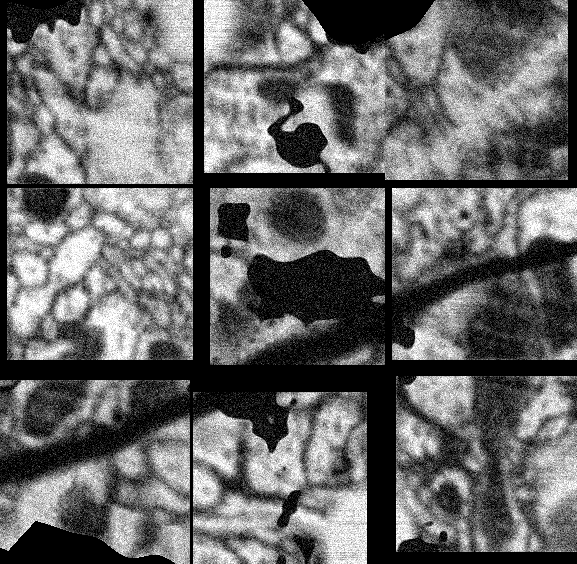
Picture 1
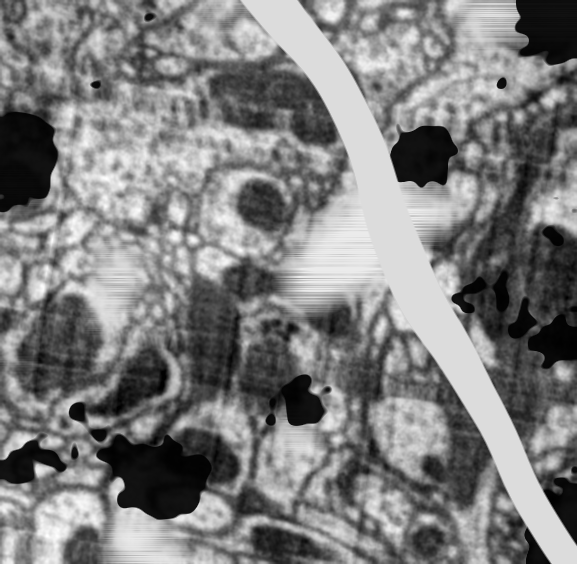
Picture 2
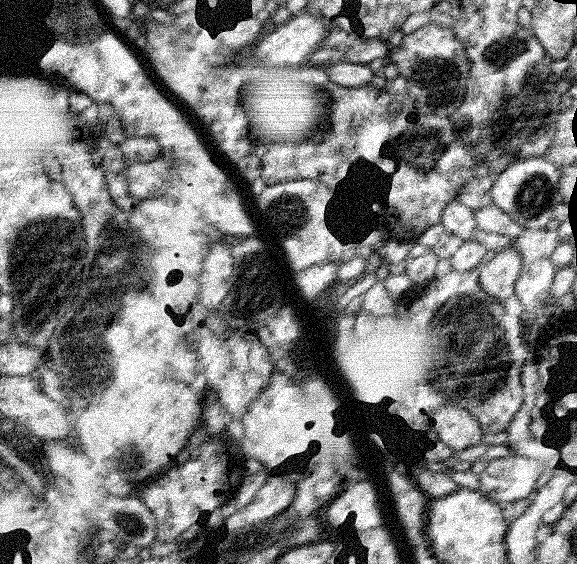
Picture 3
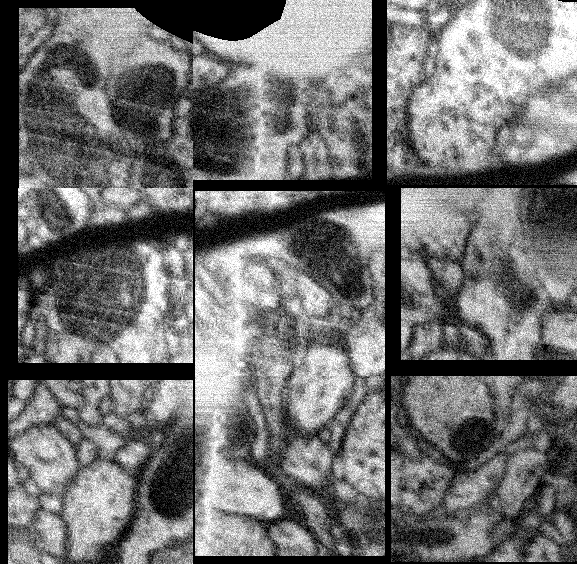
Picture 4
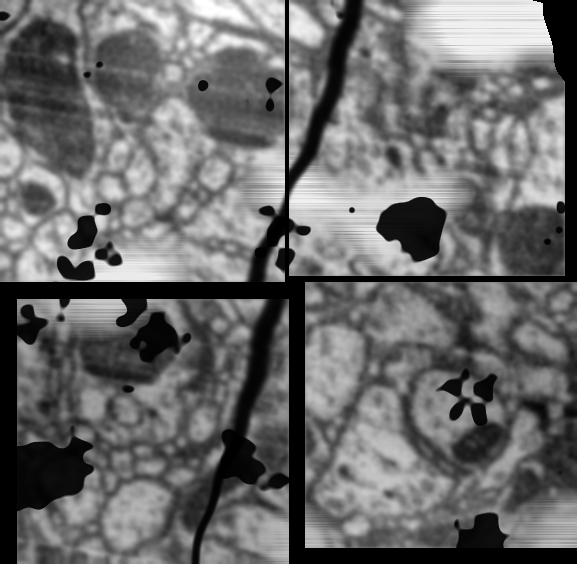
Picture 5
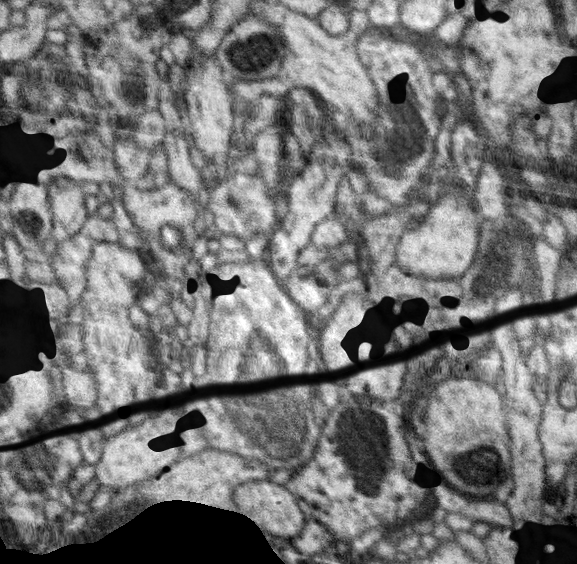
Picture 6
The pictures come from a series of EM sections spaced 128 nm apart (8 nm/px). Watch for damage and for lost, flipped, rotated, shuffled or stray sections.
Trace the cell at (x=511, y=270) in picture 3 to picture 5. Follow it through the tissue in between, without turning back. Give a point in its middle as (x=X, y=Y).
(x=60, y=241)

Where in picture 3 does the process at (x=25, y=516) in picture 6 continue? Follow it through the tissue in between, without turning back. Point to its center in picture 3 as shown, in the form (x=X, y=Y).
(x=510, y=479)

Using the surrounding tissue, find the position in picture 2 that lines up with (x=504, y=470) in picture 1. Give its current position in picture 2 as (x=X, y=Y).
(x=477, y=517)

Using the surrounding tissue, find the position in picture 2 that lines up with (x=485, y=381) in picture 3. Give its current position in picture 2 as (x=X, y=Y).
(x=46, y=371)

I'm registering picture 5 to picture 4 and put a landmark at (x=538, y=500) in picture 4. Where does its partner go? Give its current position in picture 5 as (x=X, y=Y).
(x=540, y=503)

